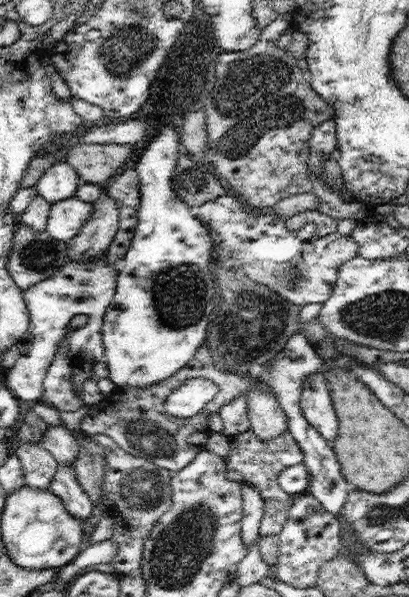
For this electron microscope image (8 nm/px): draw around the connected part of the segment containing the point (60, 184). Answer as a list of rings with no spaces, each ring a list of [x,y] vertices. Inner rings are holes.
[[[65,160],[57,162],[45,171],[36,185],[36,192],[44,197],[49,204],[55,204],[71,196],[76,196],[76,190],[82,181],[77,172]]]

